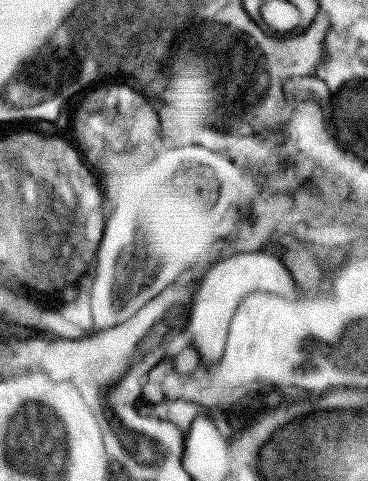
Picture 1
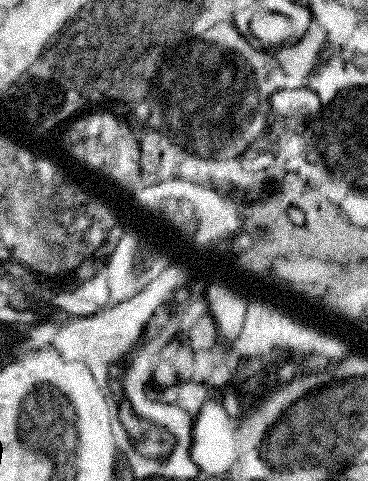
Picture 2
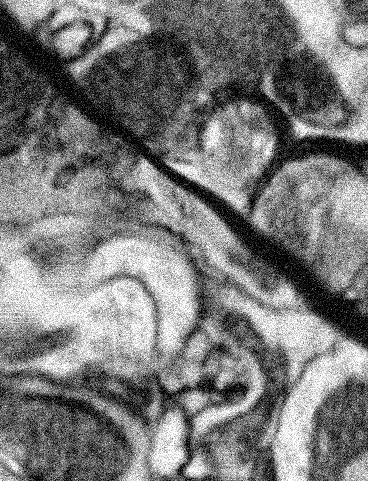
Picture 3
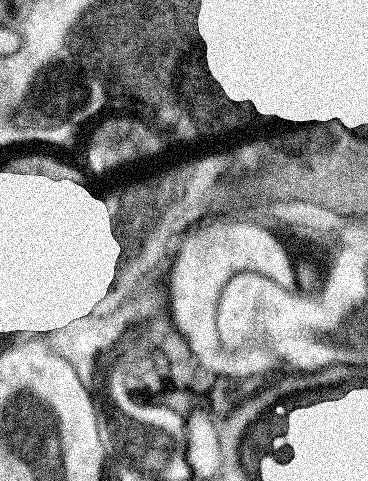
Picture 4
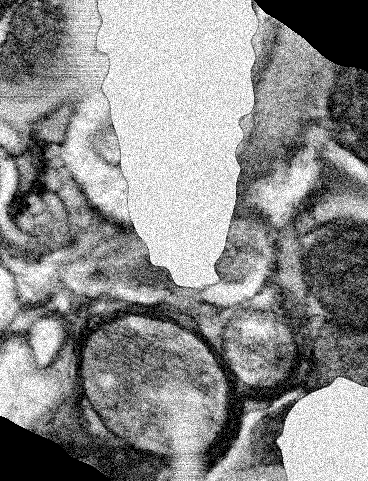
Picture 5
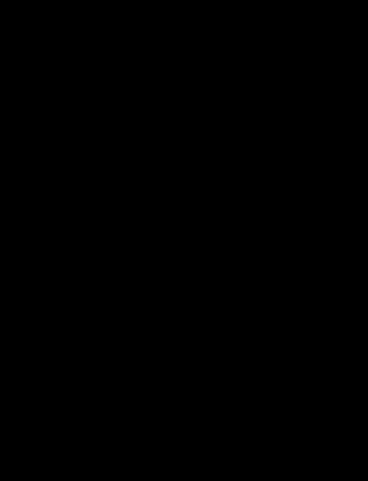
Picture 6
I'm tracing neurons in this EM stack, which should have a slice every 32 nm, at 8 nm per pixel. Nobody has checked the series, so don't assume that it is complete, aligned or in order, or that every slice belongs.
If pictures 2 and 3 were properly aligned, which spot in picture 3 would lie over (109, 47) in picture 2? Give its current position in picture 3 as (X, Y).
(239, 35)

